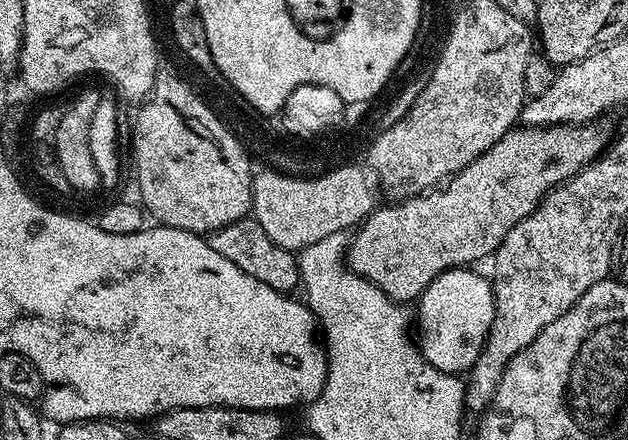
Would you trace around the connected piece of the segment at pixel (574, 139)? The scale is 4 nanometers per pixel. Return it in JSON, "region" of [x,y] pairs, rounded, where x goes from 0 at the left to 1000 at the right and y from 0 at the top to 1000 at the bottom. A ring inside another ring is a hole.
{"region":[[[960,275],[932,277],[922,286],[838,286],[830,284],[826,291],[817,291],[806,298],[799,309],[799,318],[793,318],[780,336],[774,336],[774,345],[768,345],[768,355],[761,355],[748,373],[742,373],[742,382],[736,382],[728,395],[720,398],[705,416],[704,427],[689,427],[674,441],[661,441],[656,450],[626,457],[624,468],[607,466],[592,480],[572,514],[565,516],[564,530],[559,534],[554,552],[554,575],[551,593],[561,607],[561,616],[570,627],[576,627],[583,636],[589,636],[602,655],[608,655],[608,664],[615,664],[615,673],[621,673],[631,686],[639,691],[661,689],[675,659],[702,623],[705,614],[718,614],[721,609],[745,609],[753,600],[764,600],[769,586],[782,589],[788,580],[790,566],[799,555],[799,545],[806,545],[806,527],[812,527],[812,518],[818,518],[818,509],[825,509],[825,500],[831,500],[838,491],[844,491],[844,482],[850,482],[865,450],[877,436],[885,423],[892,423],[901,409],[908,409],[916,395],[941,377],[971,330],[971,305],[968,314],[968,295],[962,289]]]}

